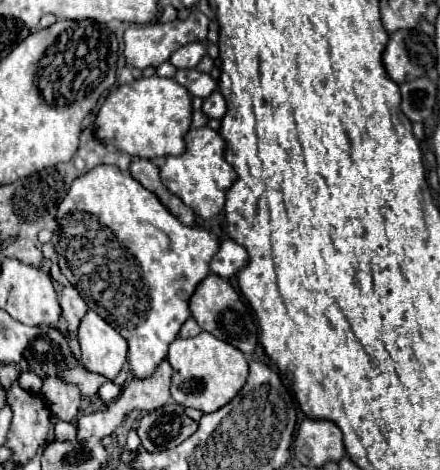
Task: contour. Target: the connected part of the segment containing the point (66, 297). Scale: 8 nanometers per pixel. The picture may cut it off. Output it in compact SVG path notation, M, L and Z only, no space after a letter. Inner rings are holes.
M65 285L63 293L59 297L59 303L61 303L61 309L63 309L61 317L67 323L67 333L71 337L75 337L77 335L77 327L79 327L83 315L87 313L87 305L81 299L81 295L77 293L77 289L71 287L71 285Z

